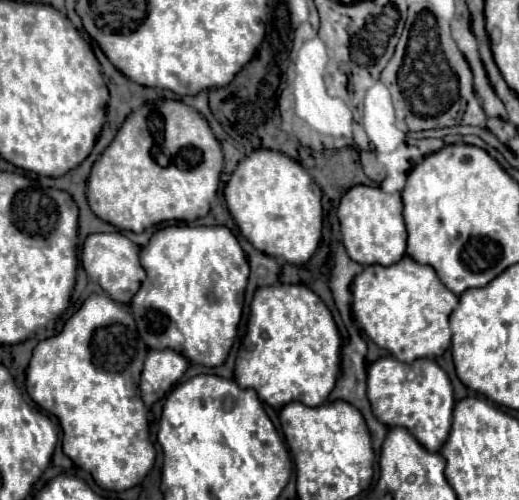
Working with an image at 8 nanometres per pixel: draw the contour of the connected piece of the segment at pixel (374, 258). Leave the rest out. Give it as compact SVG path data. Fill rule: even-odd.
M355 186L345 194L345 198L341 198L337 216L345 250L357 264L393 266L403 258L407 230L403 224L403 202L399 194L385 194L373 186Z

